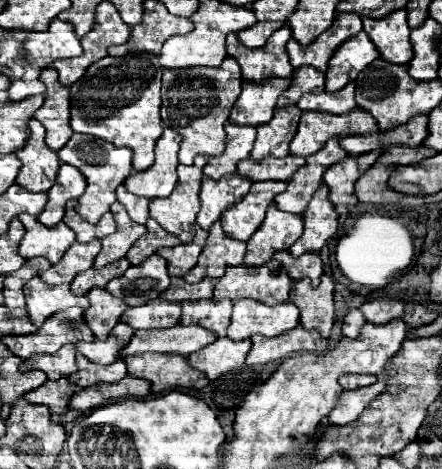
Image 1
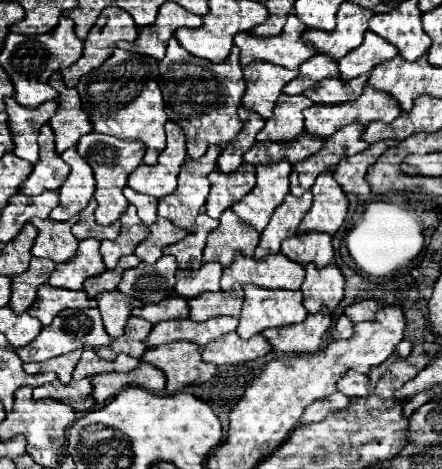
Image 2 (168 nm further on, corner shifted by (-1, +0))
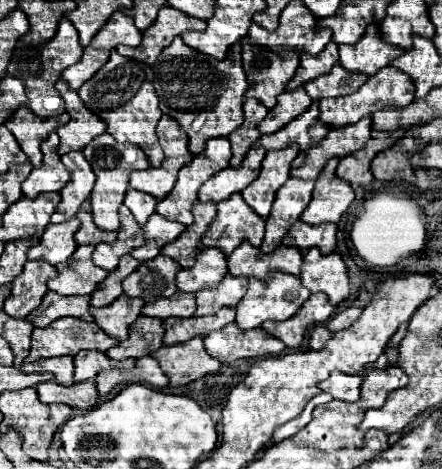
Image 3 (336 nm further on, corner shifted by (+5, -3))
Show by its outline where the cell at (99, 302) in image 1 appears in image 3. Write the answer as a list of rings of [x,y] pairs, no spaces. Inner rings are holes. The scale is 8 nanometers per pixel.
[[[121,295],[111,305],[91,309],[91,313],[93,313],[95,323],[109,337],[113,337],[117,341],[123,341],[127,337],[127,333],[129,333],[129,325],[141,315],[141,307],[143,307],[141,299]]]

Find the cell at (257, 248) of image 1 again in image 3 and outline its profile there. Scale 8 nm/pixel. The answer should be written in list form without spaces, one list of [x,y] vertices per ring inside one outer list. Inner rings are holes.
[[[289,179],[275,197],[273,209],[267,217],[267,227],[265,227],[265,237],[261,243],[263,253],[273,253],[279,245],[285,233],[293,227],[293,223],[299,219],[303,209],[311,201],[311,191],[313,191],[313,181],[297,181]]]

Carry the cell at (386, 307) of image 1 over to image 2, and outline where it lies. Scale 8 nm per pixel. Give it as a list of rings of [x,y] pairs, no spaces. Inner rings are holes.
[[[363,300],[357,304],[351,304],[345,308],[345,316],[357,324],[357,322],[365,322],[365,320],[373,320],[375,312],[379,310],[379,304],[375,300]]]

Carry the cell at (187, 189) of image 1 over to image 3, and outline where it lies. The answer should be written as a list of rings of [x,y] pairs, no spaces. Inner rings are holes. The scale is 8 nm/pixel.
[[[223,137],[209,139],[207,145],[205,145],[205,149],[203,149],[203,153],[195,155],[193,161],[187,163],[187,165],[179,171],[175,189],[173,189],[165,199],[161,199],[161,201],[157,203],[157,213],[159,213],[161,217],[169,219],[169,221],[179,221],[179,223],[183,223],[183,225],[189,227],[189,225],[193,223],[191,207],[193,207],[193,203],[197,201],[197,193],[199,193],[201,185],[203,185],[209,177],[213,177],[215,173],[219,173],[221,169],[225,169],[225,167],[229,165],[229,153],[231,153],[231,149],[229,149],[229,141],[227,141],[227,139],[223,139]]]

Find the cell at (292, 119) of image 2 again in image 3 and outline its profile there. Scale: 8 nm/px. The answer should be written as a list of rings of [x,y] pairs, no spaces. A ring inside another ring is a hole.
[[[305,89],[281,93],[277,97],[277,105],[273,109],[269,109],[267,117],[261,121],[261,125],[257,125],[257,131],[261,135],[275,133],[275,131],[283,129],[295,117],[305,113],[309,109],[309,105],[311,105],[311,101],[309,101],[309,95],[305,93]]]

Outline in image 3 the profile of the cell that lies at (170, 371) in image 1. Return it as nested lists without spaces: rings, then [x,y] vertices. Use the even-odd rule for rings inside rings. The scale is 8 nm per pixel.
[[[203,337],[191,339],[187,343],[177,343],[161,347],[153,353],[163,373],[169,377],[171,387],[181,387],[191,381],[197,381],[219,369],[219,361],[207,355],[203,347]]]

